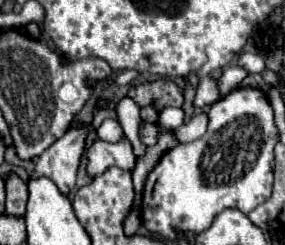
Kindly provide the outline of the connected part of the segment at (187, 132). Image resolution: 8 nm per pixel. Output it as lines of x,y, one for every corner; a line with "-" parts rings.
198,113
188,123
184,123
182,127
176,129
176,137
178,137
180,143
188,143
188,141
194,141
194,139
200,139
206,133
206,127
208,127
206,113

